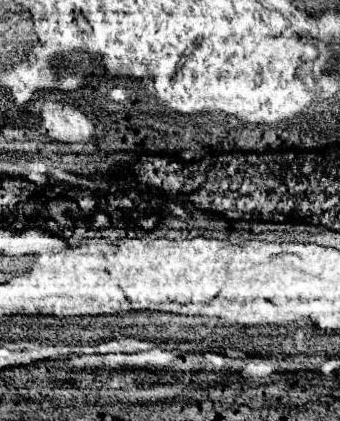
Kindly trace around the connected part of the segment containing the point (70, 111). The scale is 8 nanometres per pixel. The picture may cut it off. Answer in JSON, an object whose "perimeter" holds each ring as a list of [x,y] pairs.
{"perimeter":[[[46,101],[40,107],[38,129],[42,135],[50,137],[52,141],[62,141],[62,143],[78,143],[78,141],[84,143],[96,131],[94,123],[86,119],[86,115],[80,109],[58,101]]]}

